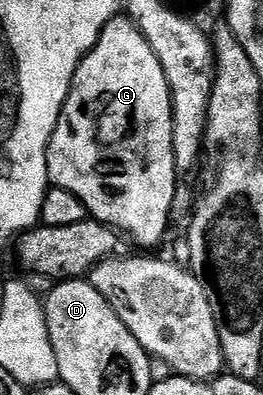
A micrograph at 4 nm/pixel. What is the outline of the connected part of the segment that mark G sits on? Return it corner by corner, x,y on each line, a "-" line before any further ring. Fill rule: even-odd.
112,17
95,46
77,67
47,148
47,175
54,188
77,195
94,220
110,225
132,242
135,240
137,244
144,245
147,248
144,250
154,250
151,249
154,245
162,243
167,224
173,221
171,208
177,188
171,88
165,79
165,71
161,71
157,55
153,55
153,47
149,47
145,35
141,35
130,17

